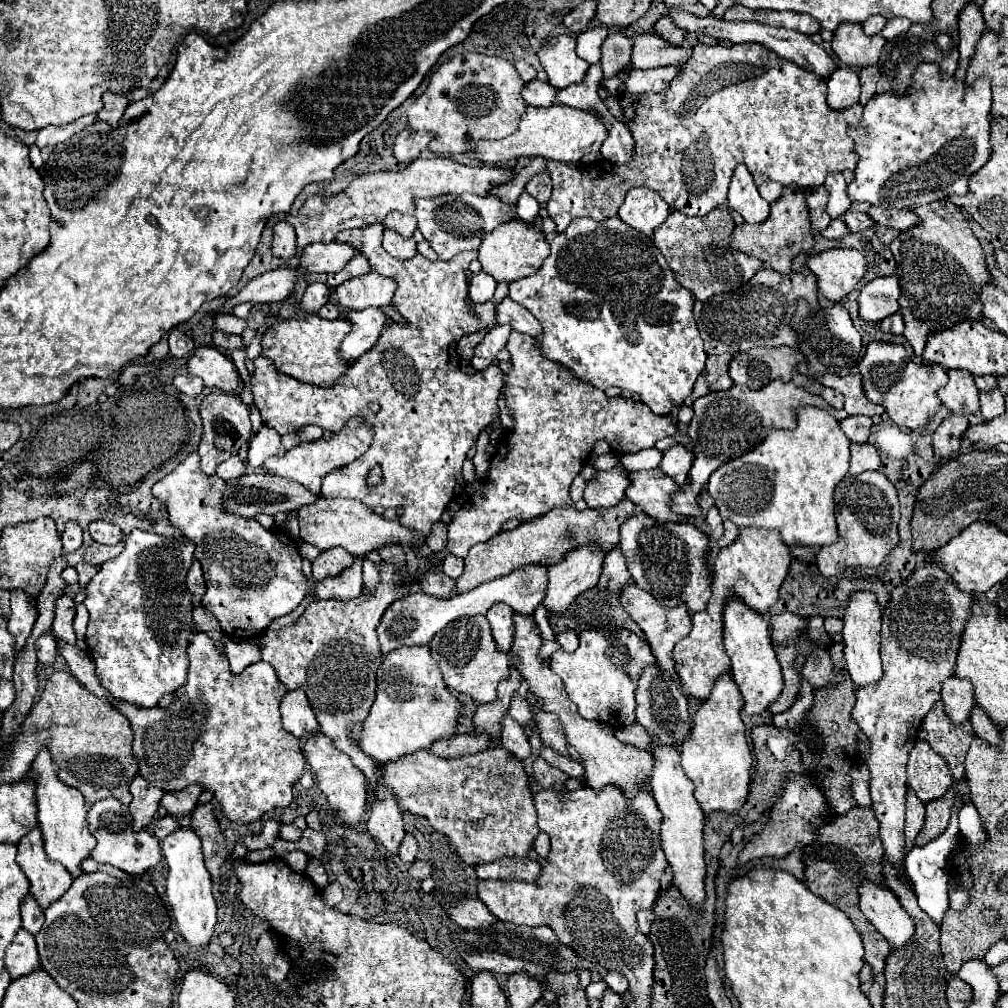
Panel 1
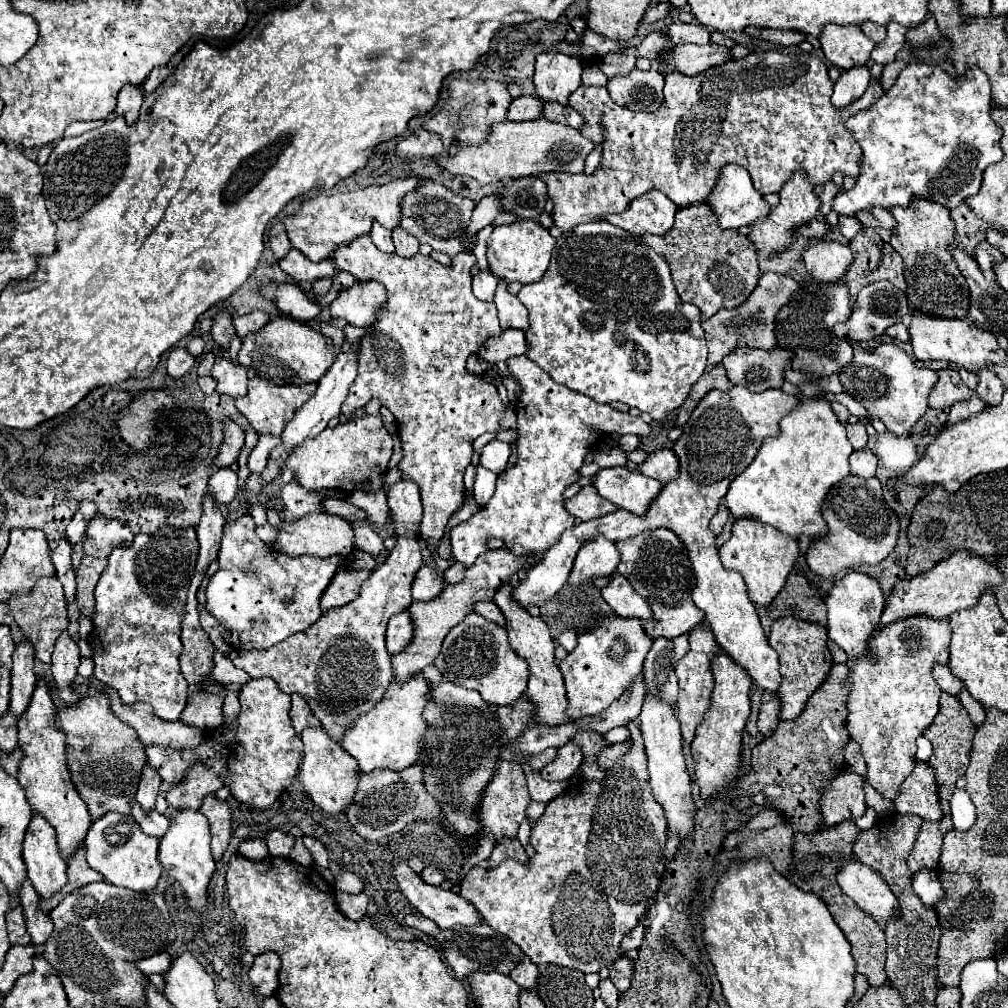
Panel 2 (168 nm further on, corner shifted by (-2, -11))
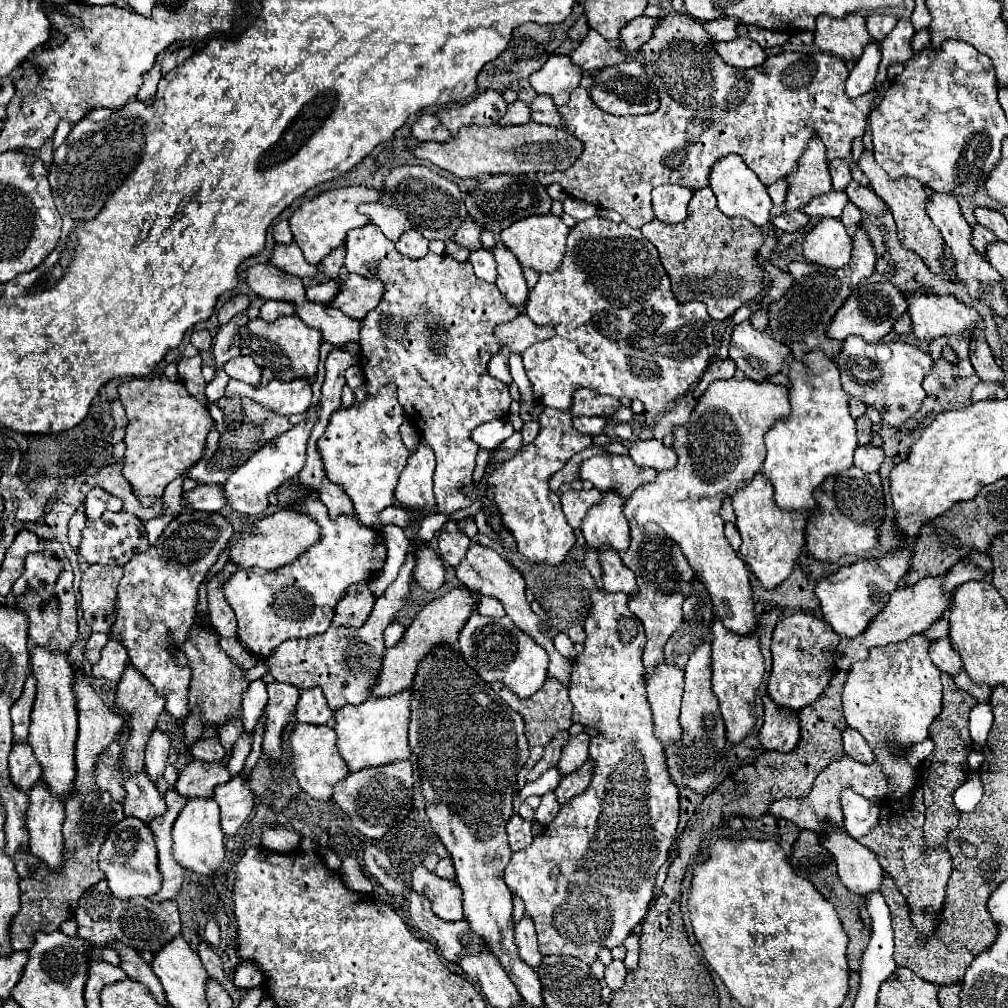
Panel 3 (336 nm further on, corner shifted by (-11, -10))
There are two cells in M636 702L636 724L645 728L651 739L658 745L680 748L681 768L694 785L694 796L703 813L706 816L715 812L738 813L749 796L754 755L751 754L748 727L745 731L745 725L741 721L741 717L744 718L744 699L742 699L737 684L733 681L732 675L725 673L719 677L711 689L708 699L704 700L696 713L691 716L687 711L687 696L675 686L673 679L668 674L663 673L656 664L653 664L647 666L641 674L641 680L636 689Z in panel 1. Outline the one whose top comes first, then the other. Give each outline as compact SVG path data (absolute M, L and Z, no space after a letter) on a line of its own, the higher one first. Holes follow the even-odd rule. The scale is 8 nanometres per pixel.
M656 664L647 666L641 674L641 680L636 689L636 702L636 724L645 728L651 739L658 745L680 748L683 743L691 739L692 720L687 711L687 696Z
M725 673L716 681L707 700L691 716L691 739L680 747L681 768L694 785L694 796L703 813L738 813L749 796L754 767L748 727L741 721L744 699L732 679Z

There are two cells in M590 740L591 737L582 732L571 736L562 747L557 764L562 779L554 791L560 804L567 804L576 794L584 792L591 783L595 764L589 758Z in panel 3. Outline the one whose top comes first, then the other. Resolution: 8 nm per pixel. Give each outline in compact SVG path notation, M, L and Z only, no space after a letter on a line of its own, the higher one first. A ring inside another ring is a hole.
M582 732L580 735L571 736L565 743L557 764L558 773L561 777L570 775L580 768L586 760L589 760L590 740L591 737Z
M589 758L576 771L570 773L570 775L561 777L560 784L558 784L558 787L554 791L557 801L560 804L567 804L576 794L584 792L591 783L592 776L594 776L594 769L595 764L593 759Z

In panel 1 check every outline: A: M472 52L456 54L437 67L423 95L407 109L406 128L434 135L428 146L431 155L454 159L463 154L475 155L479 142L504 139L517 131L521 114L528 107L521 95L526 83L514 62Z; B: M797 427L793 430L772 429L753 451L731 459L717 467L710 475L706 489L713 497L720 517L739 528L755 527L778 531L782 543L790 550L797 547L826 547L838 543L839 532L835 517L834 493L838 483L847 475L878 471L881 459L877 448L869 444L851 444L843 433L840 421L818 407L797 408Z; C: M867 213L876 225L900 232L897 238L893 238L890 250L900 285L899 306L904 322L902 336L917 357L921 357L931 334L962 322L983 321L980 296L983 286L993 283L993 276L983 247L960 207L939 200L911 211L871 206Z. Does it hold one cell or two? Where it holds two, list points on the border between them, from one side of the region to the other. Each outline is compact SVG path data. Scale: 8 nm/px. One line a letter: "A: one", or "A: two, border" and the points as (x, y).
A: one
B: two, border (851, 444), (849, 446), (848, 474)
C: two, border (914, 209), (920, 222), (916, 226), (911, 226), (900, 232)

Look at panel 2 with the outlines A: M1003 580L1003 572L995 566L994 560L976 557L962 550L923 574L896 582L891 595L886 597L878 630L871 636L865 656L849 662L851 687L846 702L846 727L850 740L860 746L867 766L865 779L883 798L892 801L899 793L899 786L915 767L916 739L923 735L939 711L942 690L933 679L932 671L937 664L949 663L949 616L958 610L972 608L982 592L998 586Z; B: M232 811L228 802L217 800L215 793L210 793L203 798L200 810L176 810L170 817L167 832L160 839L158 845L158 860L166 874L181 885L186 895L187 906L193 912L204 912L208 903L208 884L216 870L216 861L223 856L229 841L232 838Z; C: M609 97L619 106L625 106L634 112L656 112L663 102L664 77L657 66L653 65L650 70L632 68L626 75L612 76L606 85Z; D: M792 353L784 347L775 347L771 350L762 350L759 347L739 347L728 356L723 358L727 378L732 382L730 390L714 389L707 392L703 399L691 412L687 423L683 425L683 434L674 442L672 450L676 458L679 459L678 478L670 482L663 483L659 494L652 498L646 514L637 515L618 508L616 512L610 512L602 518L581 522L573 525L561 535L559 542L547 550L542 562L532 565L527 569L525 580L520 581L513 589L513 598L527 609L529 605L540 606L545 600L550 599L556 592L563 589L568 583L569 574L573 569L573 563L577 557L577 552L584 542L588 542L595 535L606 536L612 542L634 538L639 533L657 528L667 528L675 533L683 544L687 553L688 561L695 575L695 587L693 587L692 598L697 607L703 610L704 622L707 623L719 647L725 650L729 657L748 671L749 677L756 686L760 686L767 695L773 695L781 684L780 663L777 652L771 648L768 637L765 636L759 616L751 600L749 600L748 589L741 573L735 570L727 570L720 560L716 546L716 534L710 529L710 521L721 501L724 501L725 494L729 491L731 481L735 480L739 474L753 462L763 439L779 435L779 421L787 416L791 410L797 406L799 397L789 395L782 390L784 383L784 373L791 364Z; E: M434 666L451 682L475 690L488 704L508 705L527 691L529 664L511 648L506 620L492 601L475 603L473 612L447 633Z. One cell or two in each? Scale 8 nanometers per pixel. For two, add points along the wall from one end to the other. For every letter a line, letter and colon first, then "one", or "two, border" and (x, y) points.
A: two, border (947, 619), (933, 620), (930, 617), (911, 616), (884, 625), (878, 629)
B: two, border (200, 810), (207, 818), (211, 836), (210, 847), (215, 861)
C: one
D: two, border (732, 385), (744, 385), (754, 392), (769, 388), (781, 388)
E: two, border (473, 611), (489, 619), (505, 627)

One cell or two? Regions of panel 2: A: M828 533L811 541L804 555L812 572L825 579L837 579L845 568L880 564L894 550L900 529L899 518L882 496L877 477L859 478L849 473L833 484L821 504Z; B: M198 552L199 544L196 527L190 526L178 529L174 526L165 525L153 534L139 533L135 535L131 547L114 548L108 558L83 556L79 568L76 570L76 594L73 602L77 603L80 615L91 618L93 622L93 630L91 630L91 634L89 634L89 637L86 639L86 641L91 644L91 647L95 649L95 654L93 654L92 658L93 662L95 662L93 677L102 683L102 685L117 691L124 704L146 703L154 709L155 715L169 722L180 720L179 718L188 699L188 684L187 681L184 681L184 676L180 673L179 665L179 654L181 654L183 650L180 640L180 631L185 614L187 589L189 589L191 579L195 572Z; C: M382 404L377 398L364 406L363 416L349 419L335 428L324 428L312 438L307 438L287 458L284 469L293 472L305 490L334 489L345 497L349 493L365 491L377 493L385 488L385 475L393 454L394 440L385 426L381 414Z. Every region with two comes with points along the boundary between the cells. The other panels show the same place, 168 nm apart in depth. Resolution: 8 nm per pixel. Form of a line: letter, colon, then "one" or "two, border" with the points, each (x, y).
A: one
B: two, border (108, 558), (106, 568), (100, 575), (93, 590), (95, 610), (92, 619)
C: one

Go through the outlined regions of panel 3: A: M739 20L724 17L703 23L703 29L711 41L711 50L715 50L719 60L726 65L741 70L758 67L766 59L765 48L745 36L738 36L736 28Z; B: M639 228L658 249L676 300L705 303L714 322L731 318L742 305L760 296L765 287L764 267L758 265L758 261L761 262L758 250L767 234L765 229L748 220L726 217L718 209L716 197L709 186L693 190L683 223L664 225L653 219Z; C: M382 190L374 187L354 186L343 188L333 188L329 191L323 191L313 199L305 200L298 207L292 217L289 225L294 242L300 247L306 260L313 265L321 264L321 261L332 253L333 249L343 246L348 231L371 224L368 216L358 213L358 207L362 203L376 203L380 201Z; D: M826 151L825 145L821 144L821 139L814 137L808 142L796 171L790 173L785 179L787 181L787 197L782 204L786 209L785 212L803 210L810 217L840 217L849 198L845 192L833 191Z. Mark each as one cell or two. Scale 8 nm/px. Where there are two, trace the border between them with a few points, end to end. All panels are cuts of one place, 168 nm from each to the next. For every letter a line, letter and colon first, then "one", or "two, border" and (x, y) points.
A: two, border (739, 36), (730, 40), (711, 42)
B: one
C: one
D: two, border (832, 190), (815, 196), (803, 210)

